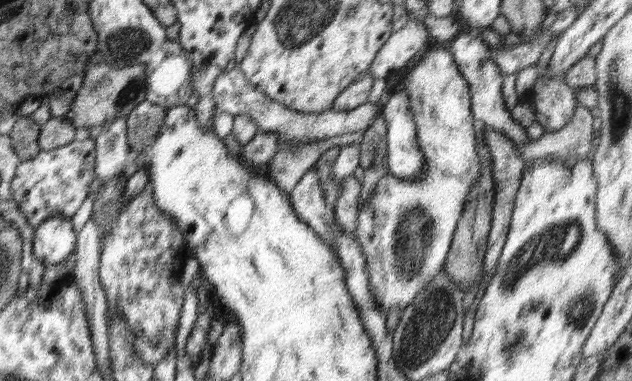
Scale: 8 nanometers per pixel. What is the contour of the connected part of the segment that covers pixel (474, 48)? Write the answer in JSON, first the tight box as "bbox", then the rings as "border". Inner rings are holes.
{"bbox":[447,31,530,144],"border":[[[462,31],[447,47],[452,53],[460,74],[469,83],[471,112],[476,123],[484,126],[483,128],[486,130],[502,133],[514,144],[530,142],[526,129],[511,117],[510,109],[503,100],[501,89],[504,75],[500,72],[495,60],[489,55],[489,45],[473,32]]]}

